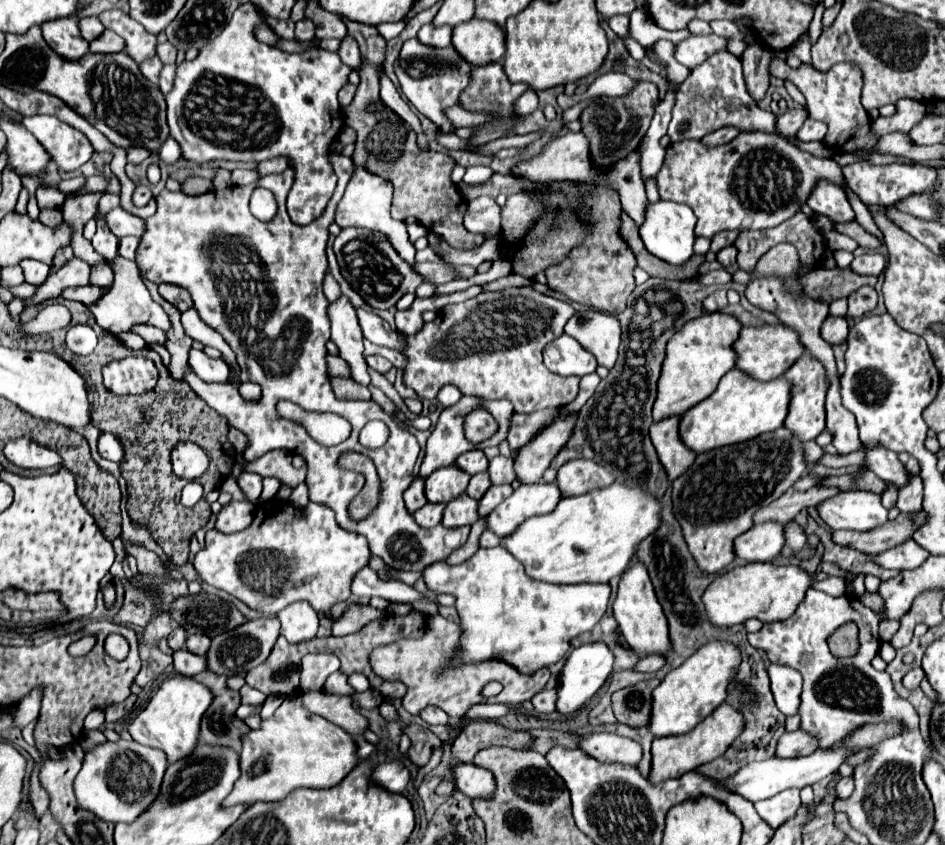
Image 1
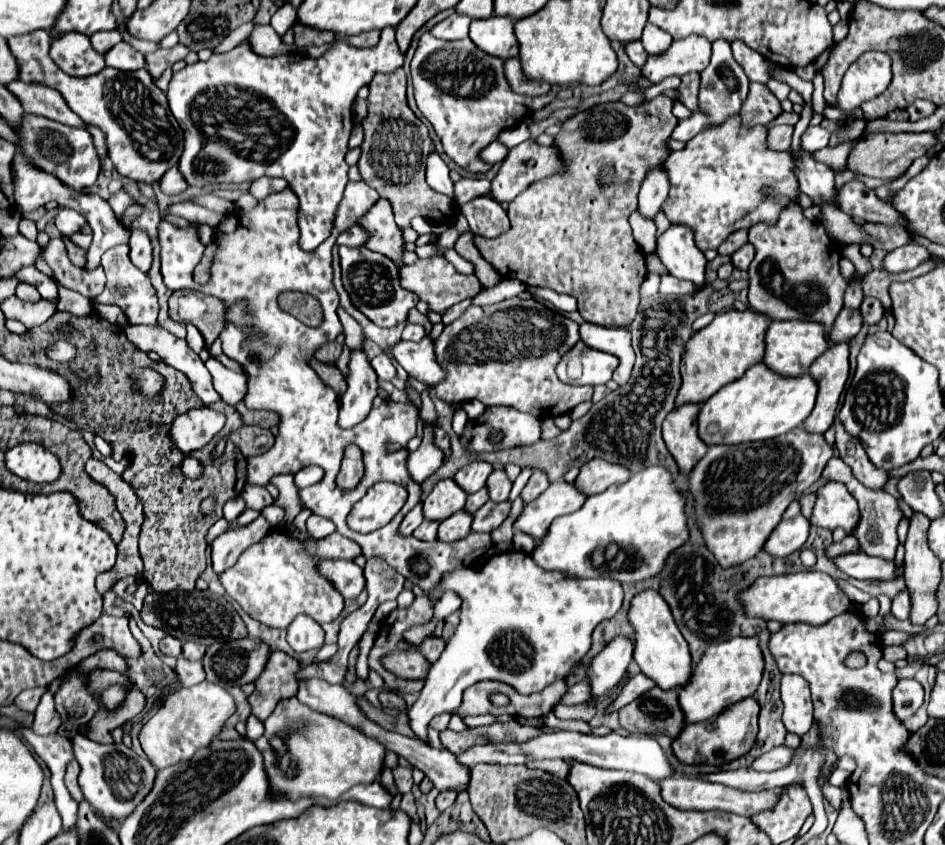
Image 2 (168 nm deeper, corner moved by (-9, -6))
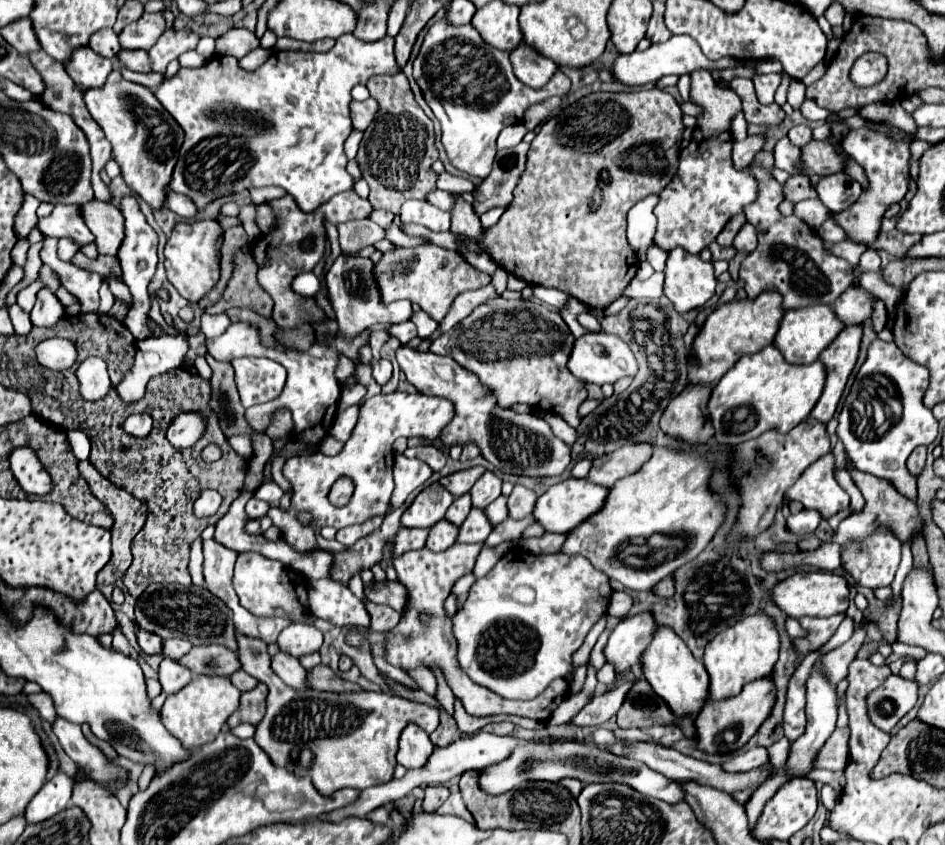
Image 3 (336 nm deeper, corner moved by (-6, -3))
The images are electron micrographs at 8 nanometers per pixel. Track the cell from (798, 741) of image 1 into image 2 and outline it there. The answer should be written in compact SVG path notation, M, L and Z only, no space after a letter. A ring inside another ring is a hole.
M777 746L777 748L773 748L773 750L769 750L769 752L761 754L761 756L757 756L753 760L751 768L755 768L755 770L777 770L781 766L787 766L789 760L791 760L791 756L793 756L791 748Z

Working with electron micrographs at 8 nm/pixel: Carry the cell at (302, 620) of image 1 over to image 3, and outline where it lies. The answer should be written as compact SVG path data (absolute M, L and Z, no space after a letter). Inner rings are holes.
M290 623L278 637L278 645L284 653L302 657L314 653L322 645L322 631L308 623Z

